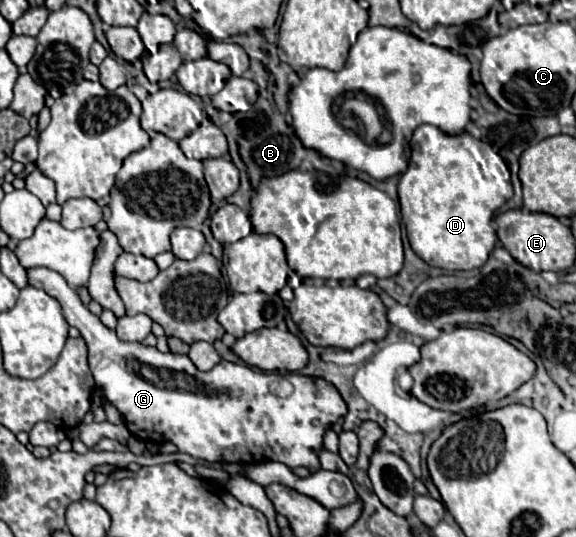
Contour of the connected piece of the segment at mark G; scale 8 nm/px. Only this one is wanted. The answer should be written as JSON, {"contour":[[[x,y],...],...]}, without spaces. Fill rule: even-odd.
{"contour":[[[44,267],[28,269],[28,281],[32,287],[44,289],[54,297],[68,325],[82,333],[96,387],[122,413],[134,437],[156,445],[158,441],[170,441],[180,453],[208,463],[250,465],[256,461],[278,461],[290,469],[306,467],[310,473],[320,469],[318,455],[324,433],[348,411],[334,385],[300,373],[262,373],[230,361],[220,361],[206,373],[198,371],[188,355],[160,353],[156,347],[120,341],[116,331],[92,315],[78,293],[56,271]],[[276,379],[288,381],[292,393],[284,397],[276,395],[272,389]]]}

